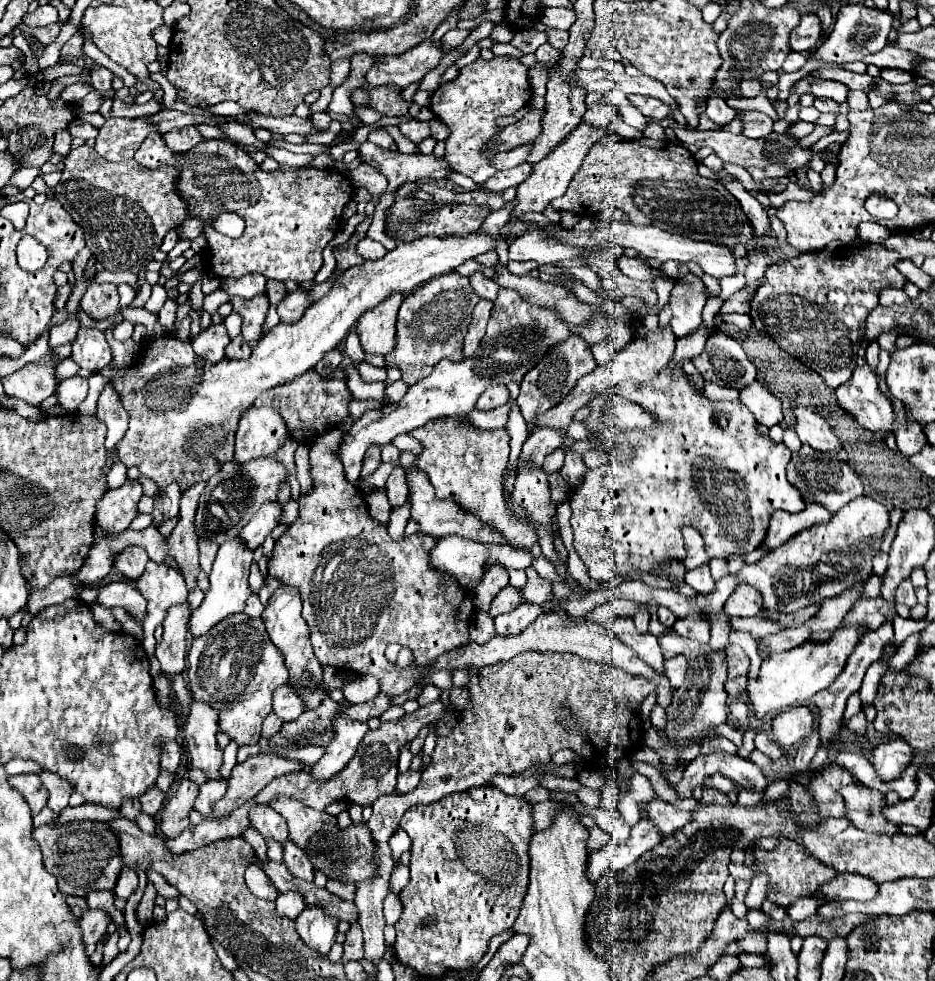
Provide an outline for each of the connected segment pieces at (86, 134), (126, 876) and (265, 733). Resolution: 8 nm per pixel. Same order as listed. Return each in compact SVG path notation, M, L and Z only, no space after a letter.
M75 119L73 125L69 127L69 133L73 137L81 137L81 139L97 139L99 129L93 127L93 125L89 125L89 123L85 123L85 121L81 121L81 119Z
M123 867L113 893L117 897L121 897L121 899L129 899L129 895L133 895L135 889L137 889L137 873L133 869L129 869L129 867Z
M269 713L263 721L263 729L261 729L261 737L271 737L275 733L281 731L281 725L283 725L283 719L279 719L275 713Z

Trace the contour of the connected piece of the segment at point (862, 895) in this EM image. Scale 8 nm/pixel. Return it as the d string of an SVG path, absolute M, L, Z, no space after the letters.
M841 873L841 875L835 875L833 881L823 883L817 891L813 891L811 897L819 897L819 899L825 897L829 901L845 901L845 899L869 901L875 895L877 895L877 883L873 879Z

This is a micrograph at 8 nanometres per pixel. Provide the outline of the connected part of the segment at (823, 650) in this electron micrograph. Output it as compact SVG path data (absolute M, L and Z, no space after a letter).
M839 627L833 633L833 639L827 643L803 643L787 653L773 653L767 661L763 661L757 679L747 681L747 697L753 717L765 719L767 715L777 715L789 707L803 705L817 691L829 687L829 683L833 683L833 679L837 679L837 675L843 671L847 657L861 637L863 627Z

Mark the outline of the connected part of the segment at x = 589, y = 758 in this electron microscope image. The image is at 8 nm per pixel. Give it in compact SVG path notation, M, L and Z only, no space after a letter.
M521 653L511 661L501 661L489 667L467 667L469 671L469 707L463 711L455 711L457 725L445 737L437 737L437 745L433 751L433 761L422 771L421 783L415 791L407 795L385 795L379 797L373 805L373 815L367 821L367 827L377 839L377 875L367 879L365 883L357 885L355 891L355 905L361 913L359 925L365 935L365 959L379 961L385 953L385 939L383 939L383 899L389 893L389 877L393 873L395 861L389 847L391 835L399 829L401 815L413 805L429 805L439 801L445 795L467 791L471 787L487 785L493 775L513 775L521 773L533 765L545 765L551 761L553 753L559 749L571 749L579 757L583 757L583 765L591 771L611 773L615 771L615 761L631 755L635 743L641 741L643 721L639 717L639 707L649 693L655 693L655 683L645 677L629 675L619 667L609 667L607 663L593 663L585 661L573 653Z

